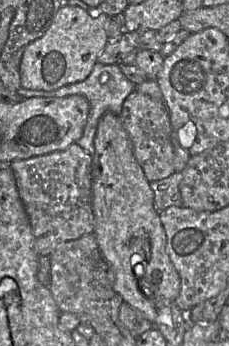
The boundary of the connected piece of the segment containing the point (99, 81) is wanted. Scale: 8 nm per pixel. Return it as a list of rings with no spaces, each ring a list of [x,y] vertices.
[[[97,61],[90,75],[83,81],[67,84],[63,87],[51,91],[33,90],[20,87],[17,93],[23,98],[32,98],[32,97],[60,98],[74,94],[80,94],[87,97],[87,99],[90,102],[90,111],[87,118],[87,122],[84,127],[83,134],[76,141],[76,143],[80,145],[83,149],[85,149],[89,154],[94,156],[95,153],[94,138],[96,135],[99,119],[107,111],[120,116],[125,100],[135,89],[136,84],[134,84],[124,75],[124,73],[121,70],[121,65],[119,63],[103,64]]]

